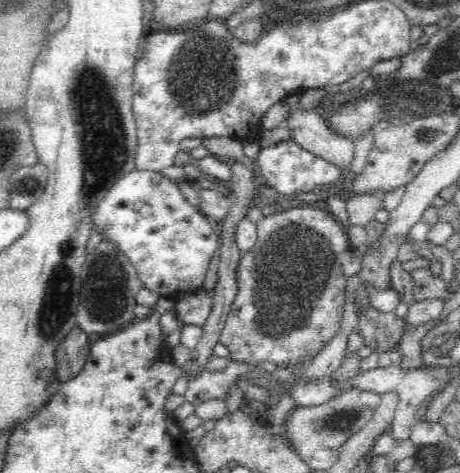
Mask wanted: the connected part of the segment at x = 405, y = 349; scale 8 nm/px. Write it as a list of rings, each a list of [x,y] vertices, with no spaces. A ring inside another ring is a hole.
[[[444,314],[431,318],[424,324],[414,325],[405,330],[400,342],[397,344],[402,360],[400,360],[400,370],[410,372],[410,370],[418,370],[422,367],[422,339],[426,333],[434,326],[438,326],[440,322],[444,322]]]

